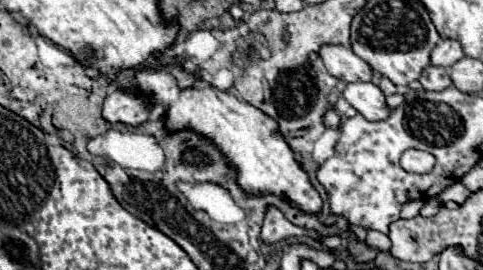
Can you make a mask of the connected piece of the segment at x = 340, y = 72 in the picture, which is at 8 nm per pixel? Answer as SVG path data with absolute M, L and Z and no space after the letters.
M322 44L320 58L326 70L342 82L368 82L372 78L372 68L348 46Z

